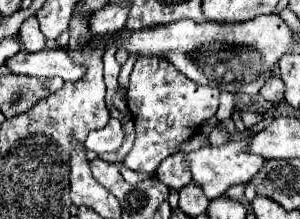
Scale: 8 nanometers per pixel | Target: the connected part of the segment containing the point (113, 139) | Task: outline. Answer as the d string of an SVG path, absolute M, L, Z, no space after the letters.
M111 117L109 124L101 130L93 130L87 140L85 140L85 148L95 152L95 154L103 154L103 152L117 152L123 144L125 132L123 126L117 118Z

